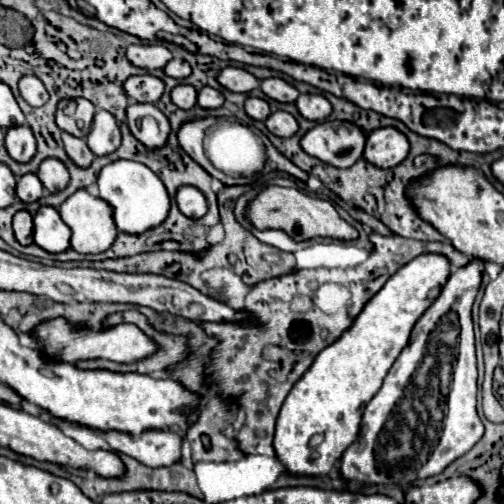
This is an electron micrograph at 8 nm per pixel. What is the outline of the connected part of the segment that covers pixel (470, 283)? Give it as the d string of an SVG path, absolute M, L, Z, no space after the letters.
M472 258L464 268L452 268L450 272L450 278L446 282L446 286L442 288L440 296L432 302L432 308L428 308L428 312L424 312L424 316L420 316L420 320L416 322L416 328L412 328L412 336L410 336L410 342L408 346L400 352L400 356L396 358L396 364L390 368L388 376L384 378L384 384L380 388L380 392L376 392L376 396L366 404L364 408L364 416L362 416L362 428L360 428L360 436L358 440L344 452L342 460L340 460L340 474L346 482L362 482L362 484L398 484L398 486L404 486L404 484L410 484L418 478L428 478L428 476L436 476L440 474L448 464L452 464L456 458L460 458L462 454L466 454L484 434L484 426L478 418L478 412L476 412L476 392L478 392L478 386L476 386L476 354L474 354L474 330L472 330L472 302L478 294L478 288L482 284L482 274L484 274L484 260L476 260Z

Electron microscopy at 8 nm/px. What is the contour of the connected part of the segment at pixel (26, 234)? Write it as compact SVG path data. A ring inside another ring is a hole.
M26 210L14 214L14 236L20 244L32 244L32 216Z

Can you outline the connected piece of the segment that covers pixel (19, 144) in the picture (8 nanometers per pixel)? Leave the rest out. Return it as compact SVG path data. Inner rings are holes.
M30 126L6 128L6 150L18 162L28 162L36 154L36 138Z

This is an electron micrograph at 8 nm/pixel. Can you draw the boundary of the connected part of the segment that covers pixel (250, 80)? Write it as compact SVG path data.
M236 66L224 68L224 70L218 74L218 82L220 82L224 88L232 90L232 92L244 92L244 94L260 86L260 82L258 82L248 70L236 68Z

